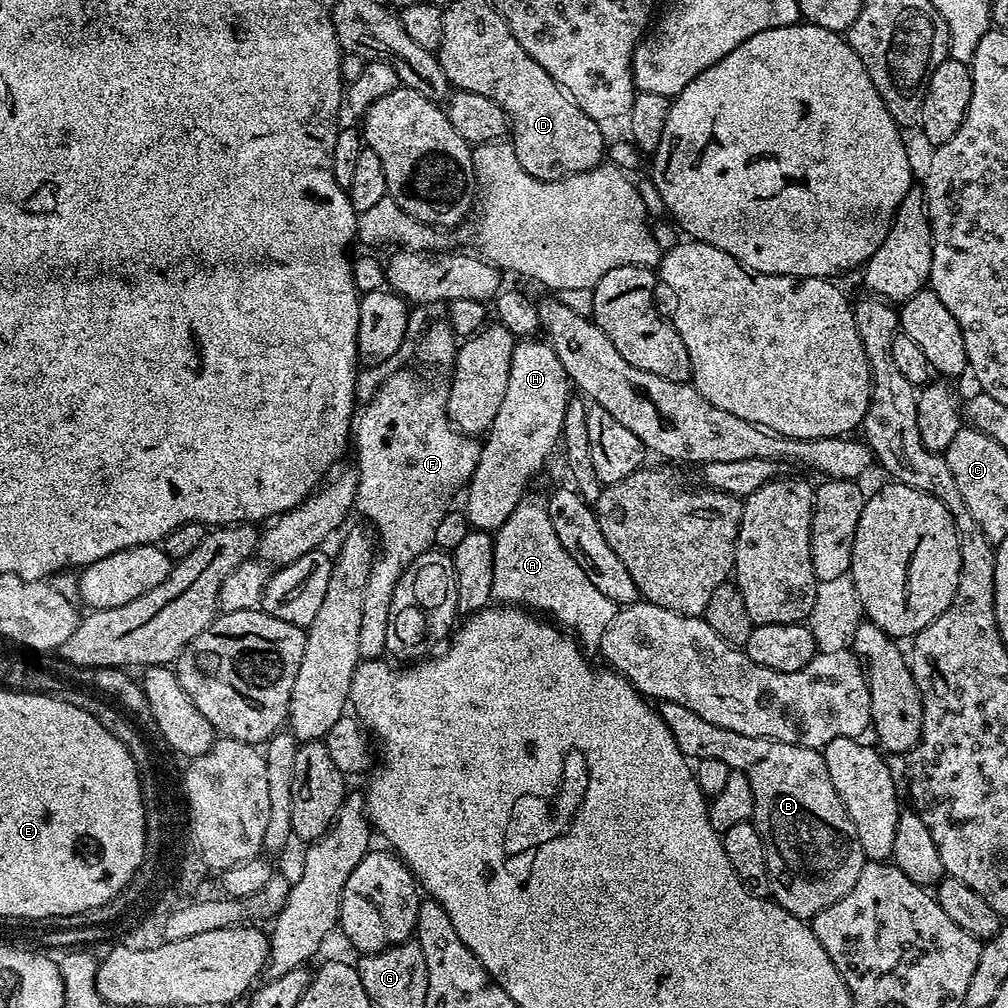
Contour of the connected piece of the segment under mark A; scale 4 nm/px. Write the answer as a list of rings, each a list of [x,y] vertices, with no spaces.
[[[522,502],[495,533],[493,599],[554,616],[552,618],[559,625],[577,636],[587,651],[597,651],[602,634],[610,628],[619,607],[606,594],[599,593],[598,586],[591,582],[578,562],[563,549],[547,509],[543,505],[528,503]]]

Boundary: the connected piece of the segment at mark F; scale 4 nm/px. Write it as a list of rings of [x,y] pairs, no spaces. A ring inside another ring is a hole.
[[[410,369],[392,372],[380,384],[368,405],[363,405],[354,424],[354,466],[358,471],[356,483],[355,511],[376,523],[375,535],[379,540],[379,555],[375,557],[366,581],[362,603],[362,624],[359,627],[358,650],[361,661],[375,660],[385,655],[389,647],[388,623],[390,602],[394,598],[394,586],[398,578],[418,558],[418,554],[429,551],[435,545],[438,522],[450,511],[448,504],[456,491],[463,489],[471,480],[478,466],[482,444],[479,439],[466,436],[448,418],[448,389],[436,384],[427,384],[422,377]]]

